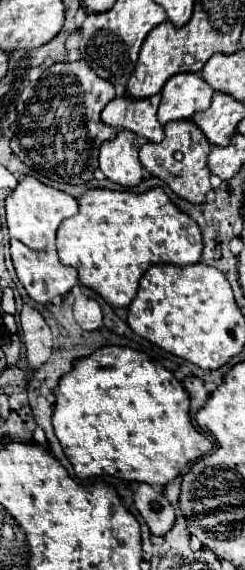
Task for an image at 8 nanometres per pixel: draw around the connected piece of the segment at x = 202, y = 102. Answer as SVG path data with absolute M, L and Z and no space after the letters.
M177 73L161 89L157 119L161 125L191 119L193 113L209 109L211 95L213 89L197 73Z

